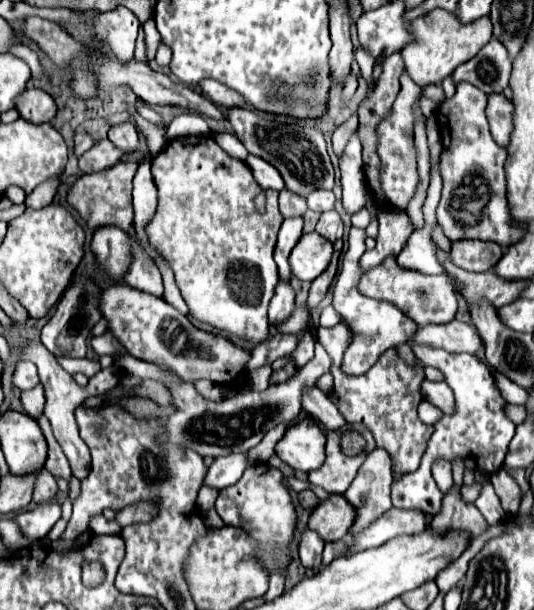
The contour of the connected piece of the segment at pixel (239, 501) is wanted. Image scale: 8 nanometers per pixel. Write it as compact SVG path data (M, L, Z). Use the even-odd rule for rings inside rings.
M258 464L252 468L246 468L242 478L220 490L216 500L216 512L228 526L238 526L244 532L248 532L260 548L260 556L266 564L266 570L272 572L276 568L284 568L288 564L288 542L294 536L294 524L296 524L296 512L294 504L288 492L288 486L284 484L284 476L278 468L272 468L270 464ZM272 544L278 544L278 554L270 550Z

